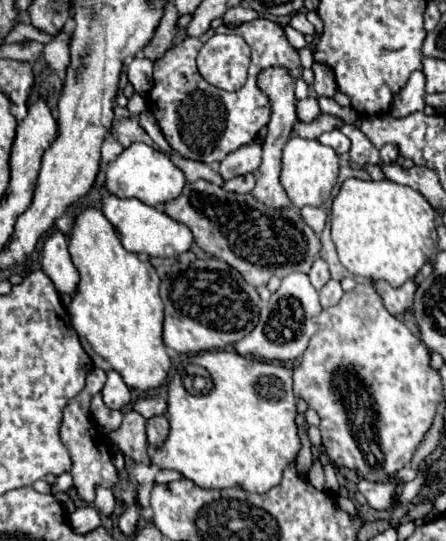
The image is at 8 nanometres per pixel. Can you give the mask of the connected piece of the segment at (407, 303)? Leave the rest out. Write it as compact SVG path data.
M375 280L375 290L381 296L385 308L393 314L405 314L405 312L413 312L413 296L417 290L417 280L407 280L403 286L399 288L391 288L385 280Z

